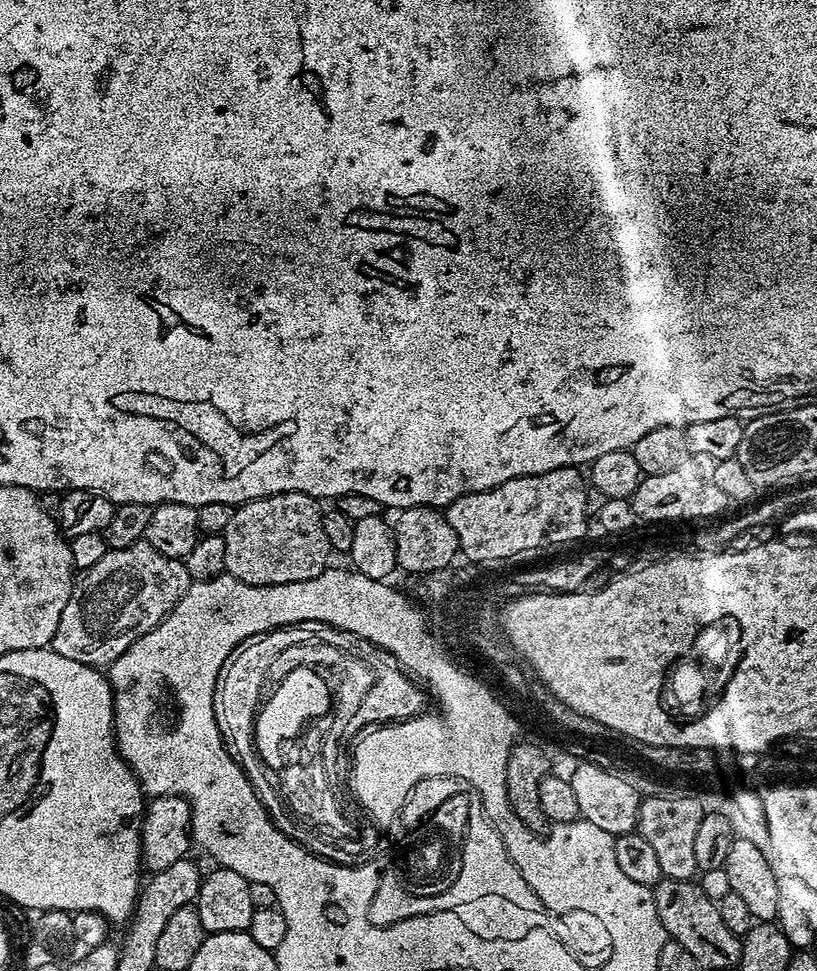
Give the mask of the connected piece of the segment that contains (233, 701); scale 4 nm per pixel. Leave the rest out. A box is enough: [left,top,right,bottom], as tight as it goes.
[214,626,310,793]

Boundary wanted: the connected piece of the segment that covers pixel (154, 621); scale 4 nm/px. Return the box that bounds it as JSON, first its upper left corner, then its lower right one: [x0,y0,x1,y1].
[50,538,189,666]

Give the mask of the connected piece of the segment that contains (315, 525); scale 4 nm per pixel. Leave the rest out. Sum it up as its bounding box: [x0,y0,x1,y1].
[222,492,330,586]

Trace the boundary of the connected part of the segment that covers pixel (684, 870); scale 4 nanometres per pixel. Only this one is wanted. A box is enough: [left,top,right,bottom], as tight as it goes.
[635,796,706,880]

